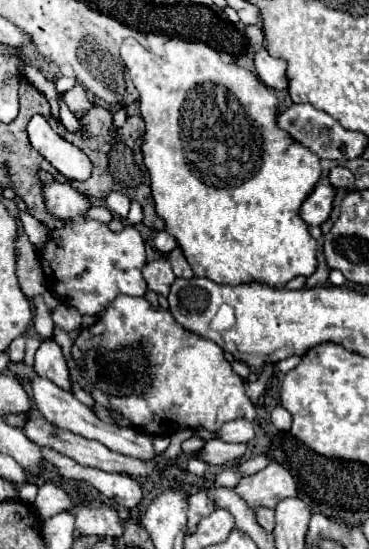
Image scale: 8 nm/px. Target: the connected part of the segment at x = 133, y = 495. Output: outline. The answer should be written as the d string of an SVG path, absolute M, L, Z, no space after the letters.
M41 448L41 452L63 476L95 486L103 496L111 498L115 504L131 510L141 502L141 488L133 478L125 474L111 474L103 470L89 470L87 466L77 466L77 462L69 462L69 458L61 458L61 454L53 454L53 450Z

